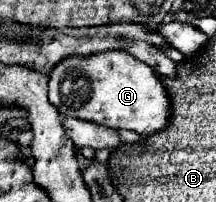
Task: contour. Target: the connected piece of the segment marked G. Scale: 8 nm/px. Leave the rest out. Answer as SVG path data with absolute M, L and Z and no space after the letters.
M98 52L96 56L68 56L50 72L50 102L62 116L90 120L108 128L126 128L142 136L168 126L170 100L154 70L128 52Z

